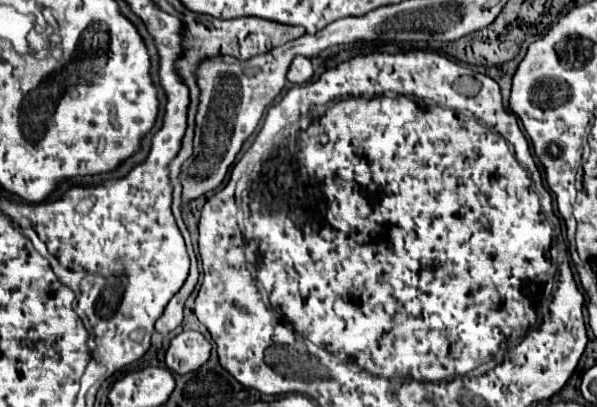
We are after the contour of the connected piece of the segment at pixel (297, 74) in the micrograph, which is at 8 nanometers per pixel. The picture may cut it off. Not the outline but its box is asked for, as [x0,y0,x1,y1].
[287,56,313,84]

